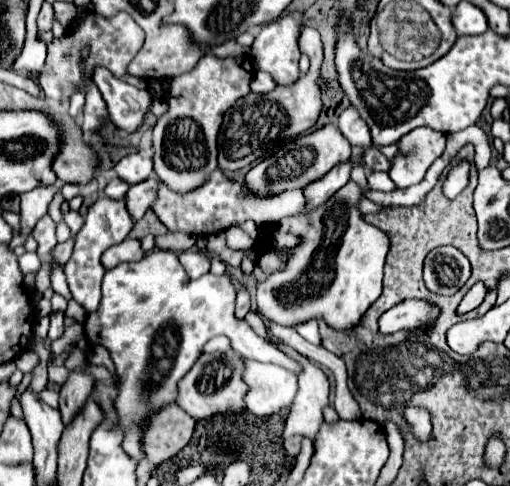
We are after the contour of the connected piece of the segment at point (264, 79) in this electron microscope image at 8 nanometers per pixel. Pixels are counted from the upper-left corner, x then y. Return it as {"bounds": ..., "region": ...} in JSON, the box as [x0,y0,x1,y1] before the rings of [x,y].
{"bounds":[251,70,277,94],"region":[[[257,70],[255,76],[253,76],[253,80],[251,80],[251,90],[257,92],[257,94],[267,94],[275,86],[277,86],[277,82],[273,80],[273,76],[267,74],[267,72],[261,72],[261,70]]]}

